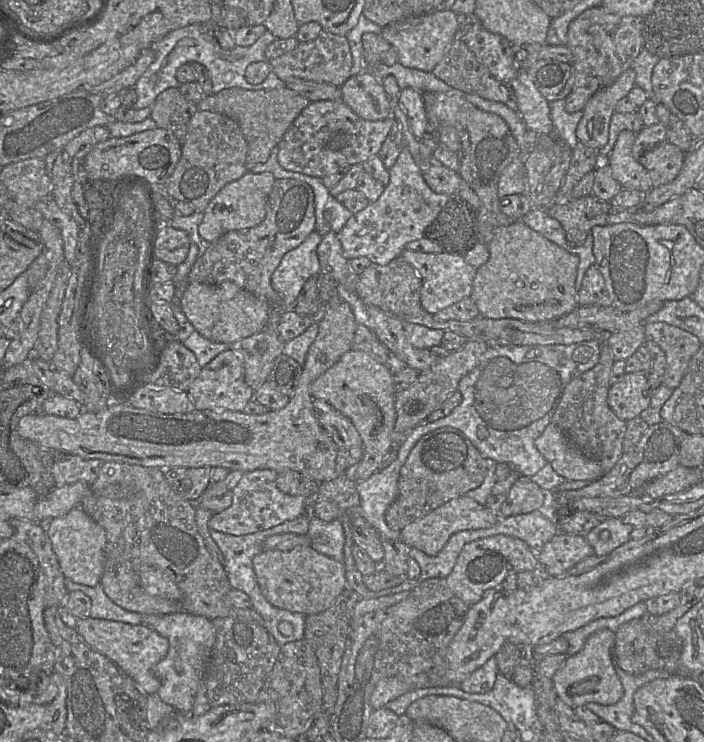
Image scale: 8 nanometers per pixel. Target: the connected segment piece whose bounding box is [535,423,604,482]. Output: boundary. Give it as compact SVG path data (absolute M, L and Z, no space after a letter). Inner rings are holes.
M553 423L536 439L535 446L556 473L566 480L593 482L604 474L599 462L578 449Z

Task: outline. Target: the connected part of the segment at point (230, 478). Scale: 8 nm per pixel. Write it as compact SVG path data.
M231 470L222 481L212 482L202 494L201 498L195 502L195 506L208 509L213 514L230 507L234 488L244 473L241 470Z

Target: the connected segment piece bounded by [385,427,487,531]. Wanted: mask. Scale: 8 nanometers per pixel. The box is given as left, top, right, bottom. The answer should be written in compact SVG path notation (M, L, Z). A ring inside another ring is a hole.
M453 427L429 432L415 444L400 470L398 494L385 512L385 521L392 530L401 531L446 502L478 488L486 474L486 459L463 432Z

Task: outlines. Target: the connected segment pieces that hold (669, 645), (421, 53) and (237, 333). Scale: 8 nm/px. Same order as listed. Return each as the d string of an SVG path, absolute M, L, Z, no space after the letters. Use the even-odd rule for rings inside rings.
M642 618L624 623L615 632L613 660L615 656L617 666L632 675L655 669L676 673L679 671L681 653L682 639L674 629L667 632L648 631Z
M434 10L387 25L383 27L381 35L397 49L400 64L408 68L432 72L446 49L459 36L459 21L451 10Z
M231 281L216 285L189 283L181 297L180 307L195 330L203 337L226 344L261 332L269 319L268 302Z

